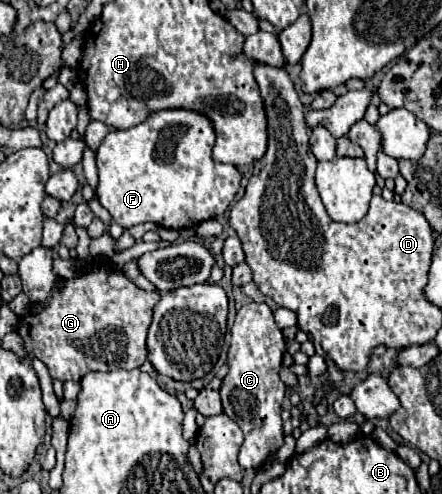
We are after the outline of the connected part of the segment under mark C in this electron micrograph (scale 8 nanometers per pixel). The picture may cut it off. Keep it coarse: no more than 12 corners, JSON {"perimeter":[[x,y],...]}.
{"perimeter":[[267,303],[231,327],[223,411],[243,469],[283,445],[285,339]]}

